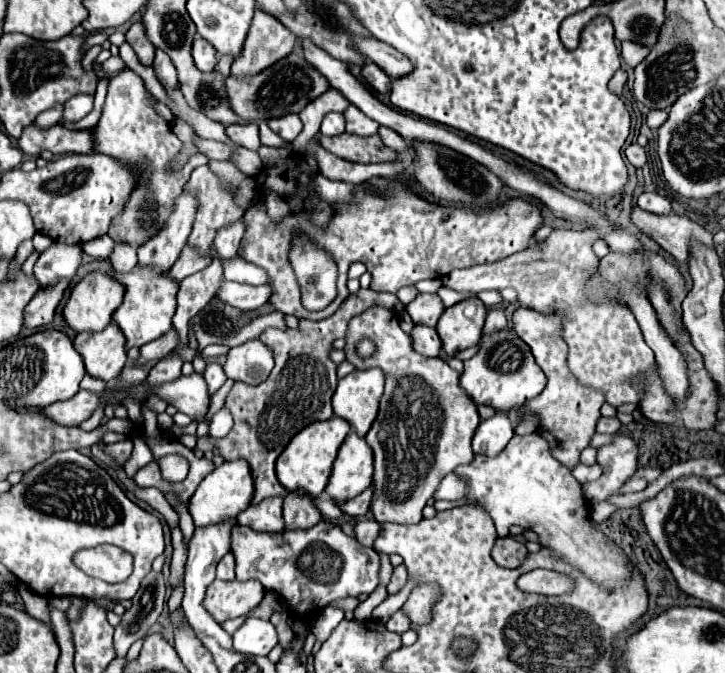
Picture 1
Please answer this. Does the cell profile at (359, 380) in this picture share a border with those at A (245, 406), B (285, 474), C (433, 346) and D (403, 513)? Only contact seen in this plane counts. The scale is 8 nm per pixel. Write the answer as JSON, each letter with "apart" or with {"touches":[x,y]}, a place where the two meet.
{"A":{"touches":[332,396]},"B":{"touches":[345,420]},"C":"apart","D":{"touches":[381,395]}}

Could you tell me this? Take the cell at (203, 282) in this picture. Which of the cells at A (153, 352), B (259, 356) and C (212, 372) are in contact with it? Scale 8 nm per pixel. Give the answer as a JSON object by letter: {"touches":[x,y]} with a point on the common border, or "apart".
{"A":{"touches":[177,334]},"B":"apart","C":"apart"}

